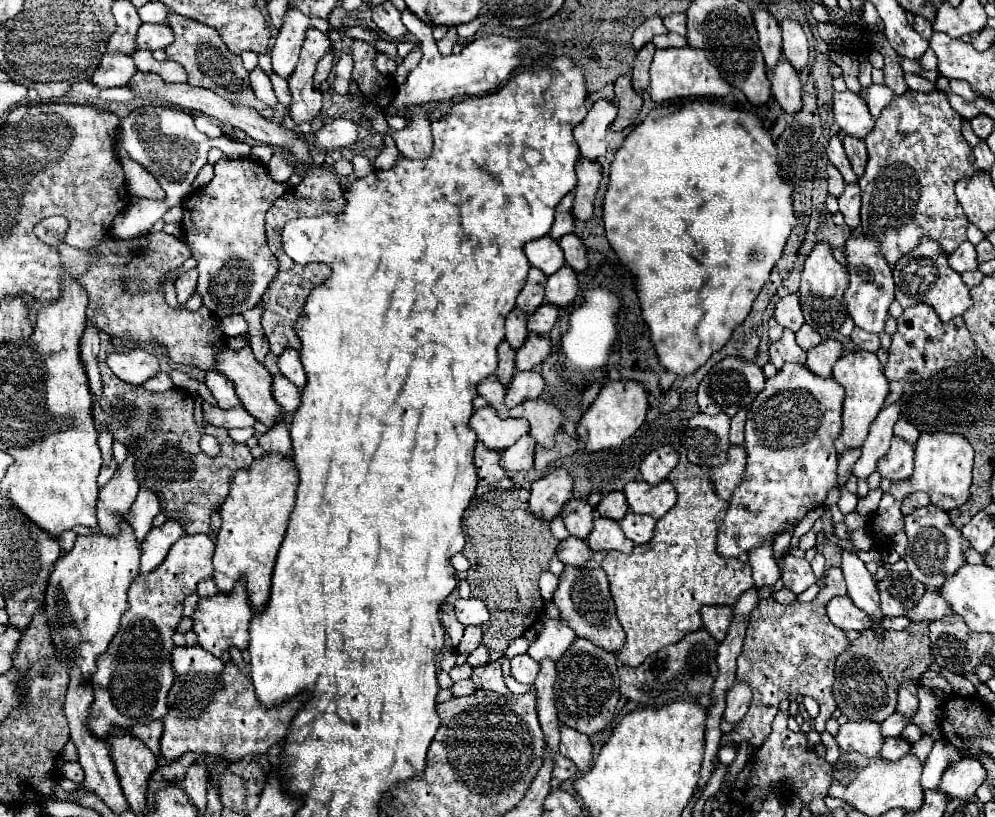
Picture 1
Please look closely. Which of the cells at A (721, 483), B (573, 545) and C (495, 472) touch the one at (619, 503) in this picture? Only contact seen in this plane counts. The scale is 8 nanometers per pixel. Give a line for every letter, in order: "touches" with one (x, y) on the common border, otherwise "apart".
A: apart
B: apart
C: apart

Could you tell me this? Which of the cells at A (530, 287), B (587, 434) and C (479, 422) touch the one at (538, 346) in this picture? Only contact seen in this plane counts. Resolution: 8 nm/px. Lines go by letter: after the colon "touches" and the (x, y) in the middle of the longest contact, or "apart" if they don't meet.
A: apart
B: apart
C: apart

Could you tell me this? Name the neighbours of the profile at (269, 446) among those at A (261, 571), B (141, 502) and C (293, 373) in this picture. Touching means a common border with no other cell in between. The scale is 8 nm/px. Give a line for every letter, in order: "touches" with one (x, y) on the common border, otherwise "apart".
A: touches (278, 453)
B: apart
C: apart

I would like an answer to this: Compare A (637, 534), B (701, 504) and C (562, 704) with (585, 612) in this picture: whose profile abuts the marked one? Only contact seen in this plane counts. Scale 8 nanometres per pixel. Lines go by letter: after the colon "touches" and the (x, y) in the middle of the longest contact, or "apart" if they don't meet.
A: apart
B: touches (615, 609)
C: touches (597, 645)

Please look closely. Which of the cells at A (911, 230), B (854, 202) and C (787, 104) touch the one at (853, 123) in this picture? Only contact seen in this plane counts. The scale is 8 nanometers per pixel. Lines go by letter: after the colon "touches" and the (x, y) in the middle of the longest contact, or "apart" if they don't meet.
A: touches (871, 130)
B: apart
C: apart

